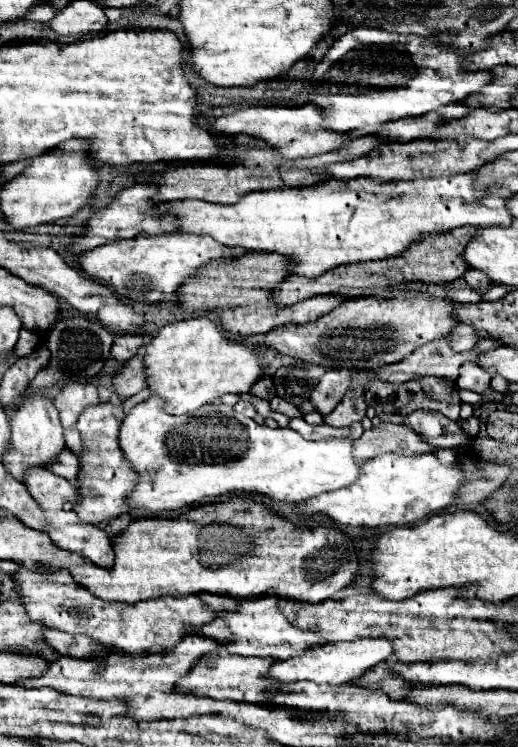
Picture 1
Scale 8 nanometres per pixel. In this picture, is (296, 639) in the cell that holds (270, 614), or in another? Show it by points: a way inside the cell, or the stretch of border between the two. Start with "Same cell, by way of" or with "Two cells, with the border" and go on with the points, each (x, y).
Same cell, by way of (277, 636)

